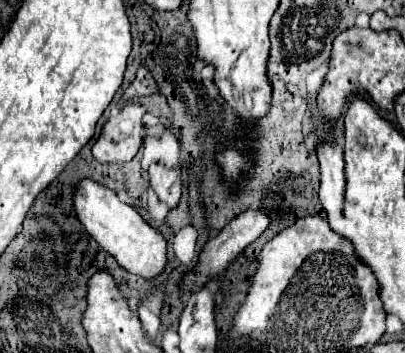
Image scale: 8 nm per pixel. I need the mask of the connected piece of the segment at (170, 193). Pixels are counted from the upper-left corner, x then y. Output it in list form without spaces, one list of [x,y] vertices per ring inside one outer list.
[[[151,163],[149,169],[149,185],[157,193],[159,201],[167,203],[171,209],[177,207],[183,193],[183,179],[179,167],[165,167],[161,163]]]

